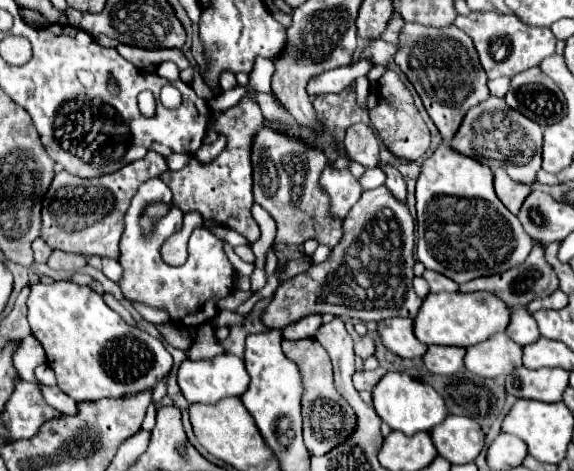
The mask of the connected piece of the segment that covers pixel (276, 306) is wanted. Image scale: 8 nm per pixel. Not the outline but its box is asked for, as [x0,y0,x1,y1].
[261,186,421,328]

